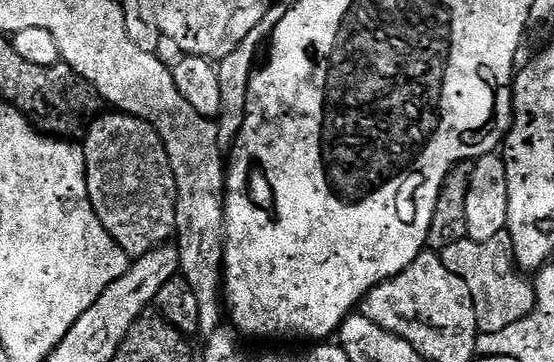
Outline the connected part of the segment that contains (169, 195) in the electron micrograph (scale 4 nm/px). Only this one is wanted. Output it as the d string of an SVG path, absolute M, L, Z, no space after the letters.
M100 114L87 128L81 143L89 201L109 237L121 245L127 256L137 260L174 236L177 181L159 134L144 119L110 114Z

